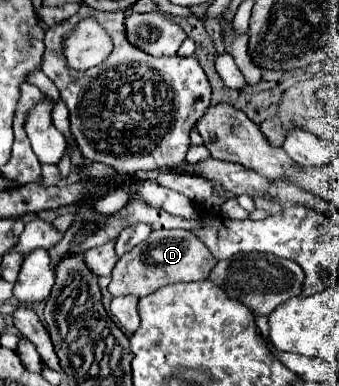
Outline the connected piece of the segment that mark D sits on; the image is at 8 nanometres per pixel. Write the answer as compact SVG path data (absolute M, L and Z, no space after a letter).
M155 230L149 234L145 242L141 242L129 254L119 258L119 262L113 268L111 284L107 286L107 290L111 292L111 296L131 294L131 296L143 298L167 284L205 280L215 264L217 262L213 260L213 256L209 256L209 250L191 232Z

